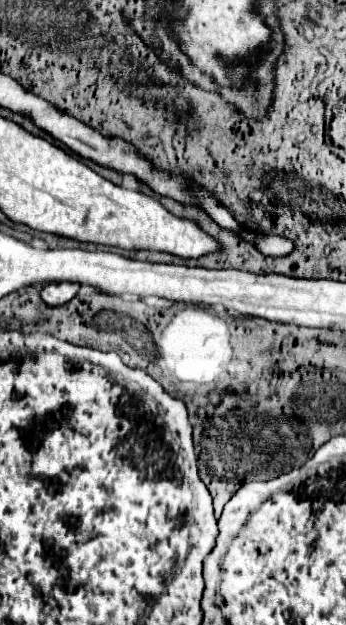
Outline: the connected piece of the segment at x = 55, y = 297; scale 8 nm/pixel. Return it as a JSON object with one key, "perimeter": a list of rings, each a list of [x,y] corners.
{"perimeter":[[[48,283],[40,293],[48,307],[58,307],[76,297],[78,285],[76,283]]]}

